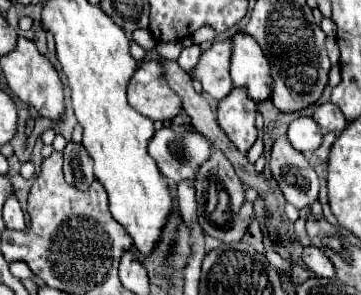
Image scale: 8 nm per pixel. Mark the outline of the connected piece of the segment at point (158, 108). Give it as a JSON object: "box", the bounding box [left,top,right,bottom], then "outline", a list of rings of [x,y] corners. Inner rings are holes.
{"box":[127,61,183,121],"outline":[[[143,61],[127,87],[129,105],[151,121],[171,121],[183,109],[181,97],[169,89],[161,75],[163,69],[157,61]]]}

